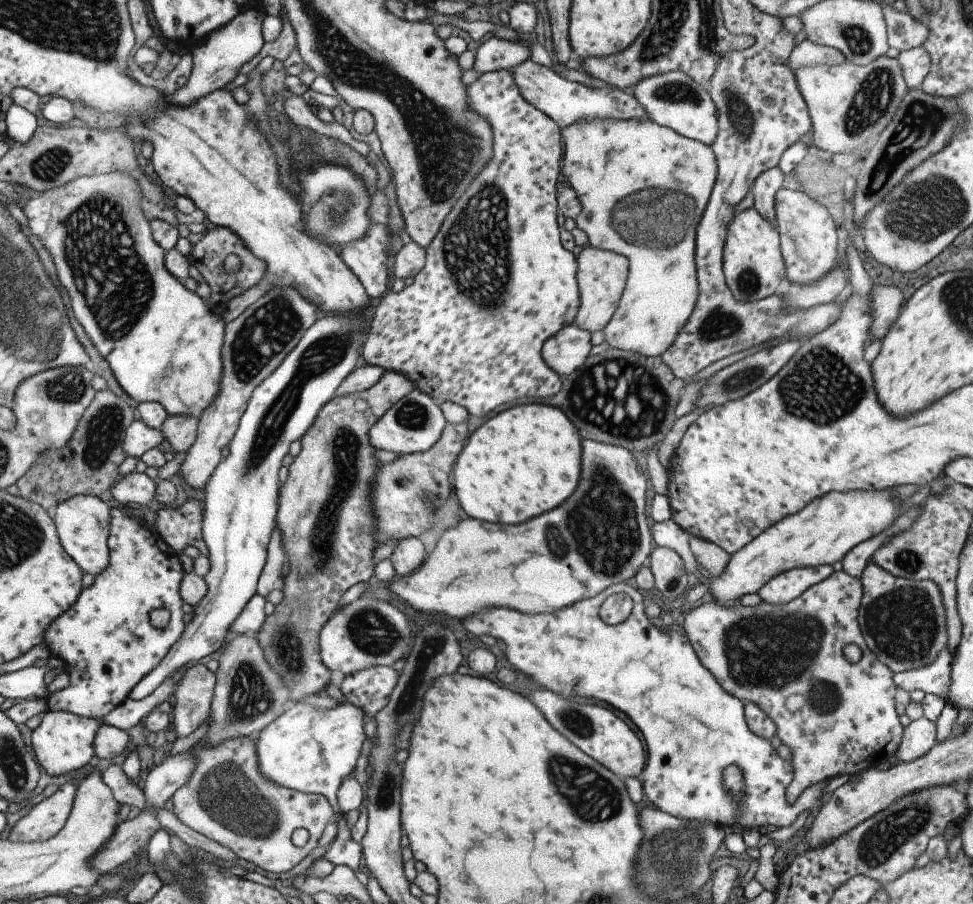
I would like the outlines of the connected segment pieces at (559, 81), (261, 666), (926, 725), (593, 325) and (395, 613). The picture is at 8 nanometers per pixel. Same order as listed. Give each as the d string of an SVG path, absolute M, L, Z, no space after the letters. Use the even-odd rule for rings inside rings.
M529 57L521 64L513 65L507 70L510 70L520 97L538 111L544 112L545 116L551 118L559 128L583 119L633 119L636 121L649 119L645 109L628 90L613 88L607 84L599 88L589 88L560 77L553 69L535 64Z
M254 634L239 635L223 648L214 675L209 716L204 721L207 731L199 741L205 745L218 745L237 737L254 737L290 703L286 686L265 662Z
M925 717L911 721L902 732L894 758L906 763L923 756L935 744L936 726Z
M589 244L584 246L576 258L579 306L573 324L590 333L601 331L617 308L627 276L628 260L625 256Z
M357 597L354 601L333 612L318 632L320 659L335 678L347 676L361 669L377 665L391 667L395 660L405 657L410 651L409 633L409 626L405 622L405 616L393 607L393 604L375 597Z

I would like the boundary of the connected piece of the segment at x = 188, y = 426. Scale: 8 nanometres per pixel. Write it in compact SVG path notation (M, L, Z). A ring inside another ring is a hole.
M169 415L163 420L160 426L161 434L175 454L186 452L193 444L197 423L198 419L183 415Z

